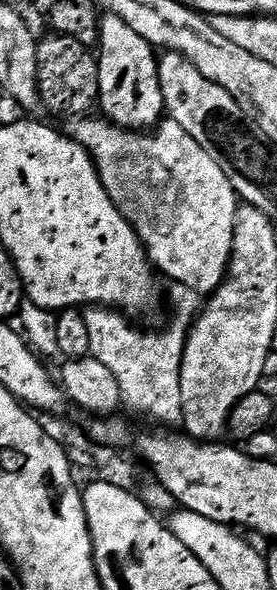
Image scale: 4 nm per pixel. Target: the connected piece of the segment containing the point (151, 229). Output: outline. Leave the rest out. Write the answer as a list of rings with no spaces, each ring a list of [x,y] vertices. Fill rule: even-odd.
[[[103,116],[91,117],[68,121],[71,123],[65,126],[66,133],[90,152],[103,187],[135,230],[152,267],[172,283],[195,289],[202,296],[214,294],[226,278],[227,266],[231,263],[235,221],[241,205],[233,184],[229,184],[229,176],[221,172],[217,160],[213,160],[181,124],[163,120],[150,132],[140,132],[116,126]]]

